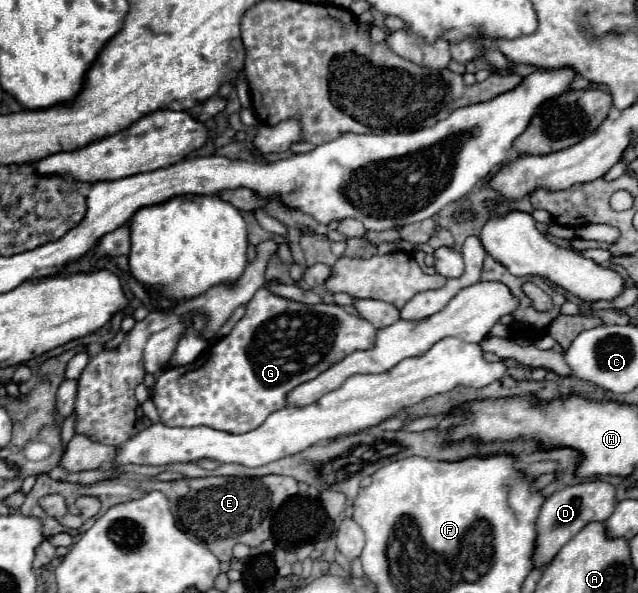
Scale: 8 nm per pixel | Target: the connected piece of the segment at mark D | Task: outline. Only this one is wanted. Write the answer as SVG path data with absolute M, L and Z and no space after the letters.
M591 480L583 484L565 486L557 490L555 494L551 494L541 506L541 512L537 518L537 546L535 546L533 564L535 566L549 564L553 556L563 548L563 544L567 544L585 524L595 522L595 520L605 522L613 514L615 506L617 506L615 486L603 480Z

